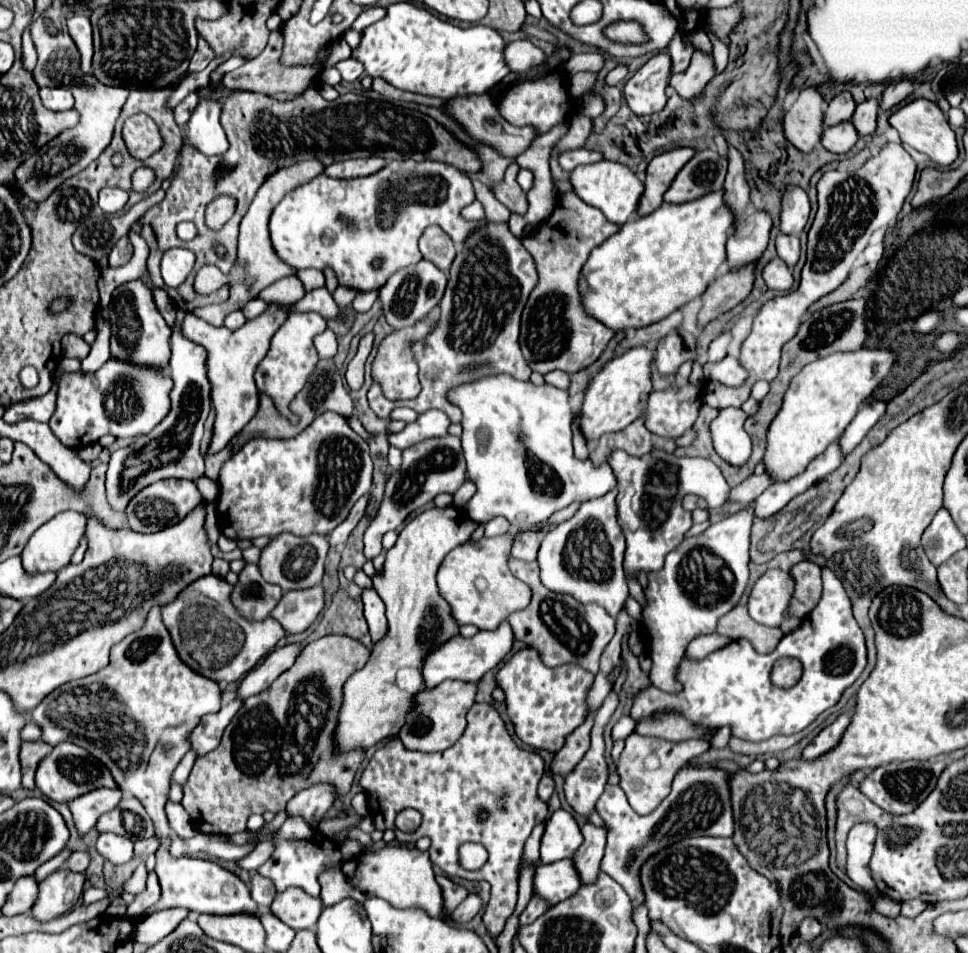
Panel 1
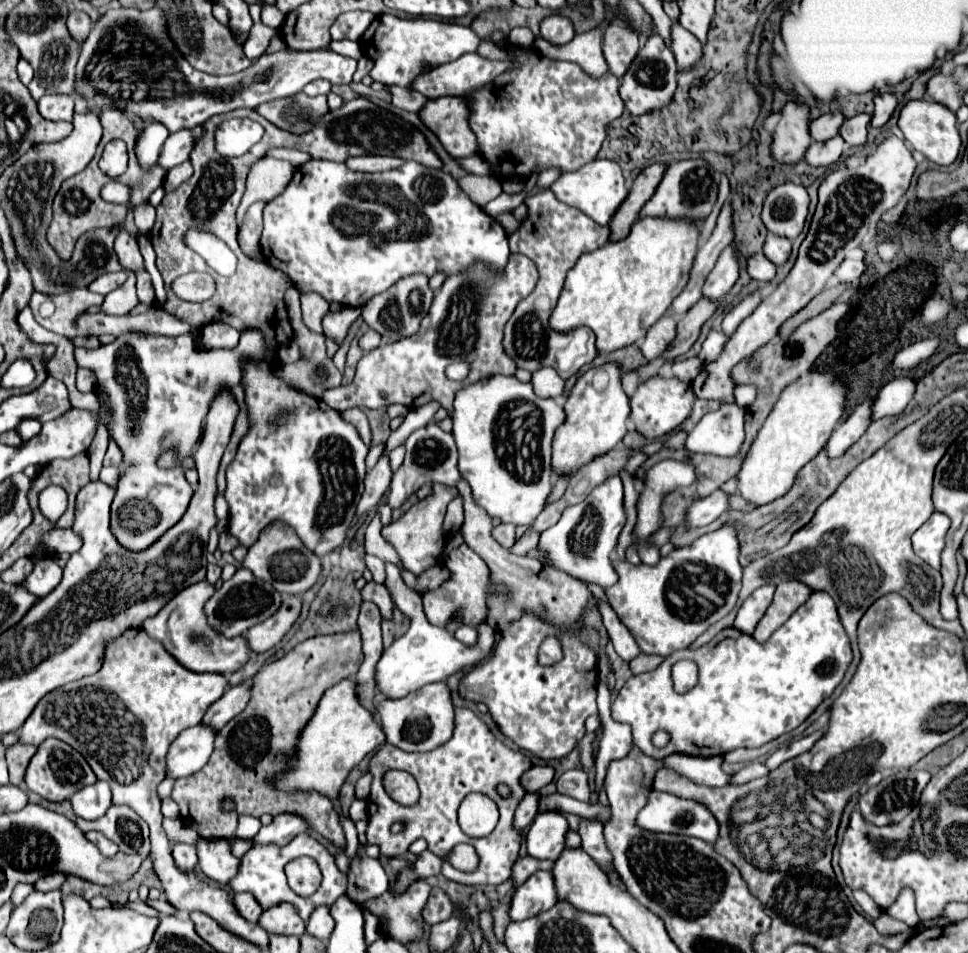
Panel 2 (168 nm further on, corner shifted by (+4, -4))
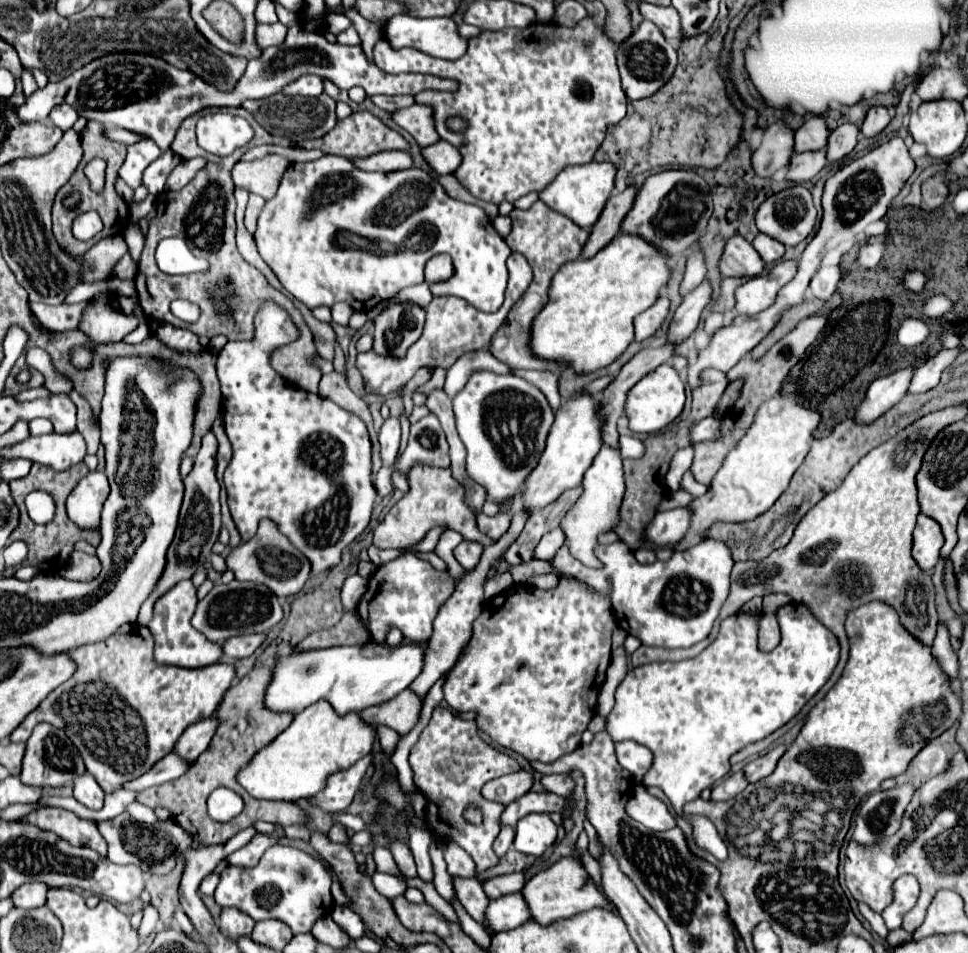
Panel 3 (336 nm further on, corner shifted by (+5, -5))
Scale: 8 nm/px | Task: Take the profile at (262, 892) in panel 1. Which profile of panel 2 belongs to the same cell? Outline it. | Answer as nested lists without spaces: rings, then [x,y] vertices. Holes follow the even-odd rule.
[[[236,894],[234,896],[234,904],[238,908],[238,912],[250,920],[250,922],[258,922],[260,914],[262,914],[262,908],[258,906],[258,902],[254,902],[252,894]]]

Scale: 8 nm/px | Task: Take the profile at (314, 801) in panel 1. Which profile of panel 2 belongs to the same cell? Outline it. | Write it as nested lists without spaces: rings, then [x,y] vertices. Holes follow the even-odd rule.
[[[278,814],[274,816],[272,824],[262,826],[260,832],[254,836],[254,844],[288,844],[296,834],[306,832],[306,818],[298,818],[298,814]]]

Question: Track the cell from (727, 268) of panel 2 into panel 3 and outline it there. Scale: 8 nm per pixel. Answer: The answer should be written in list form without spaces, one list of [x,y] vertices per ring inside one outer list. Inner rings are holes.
[[[703,281],[703,285],[699,285],[693,293],[689,293],[683,299],[683,303],[677,307],[673,321],[669,323],[667,329],[667,343],[679,345],[697,329],[699,315],[703,307],[709,303],[709,299],[711,299],[711,287],[707,281]]]

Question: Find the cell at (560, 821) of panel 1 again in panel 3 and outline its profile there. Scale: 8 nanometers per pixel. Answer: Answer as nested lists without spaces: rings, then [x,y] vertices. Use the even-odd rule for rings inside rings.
[[[531,813],[517,821],[513,847],[521,853],[541,857],[557,841],[557,825],[547,813]]]

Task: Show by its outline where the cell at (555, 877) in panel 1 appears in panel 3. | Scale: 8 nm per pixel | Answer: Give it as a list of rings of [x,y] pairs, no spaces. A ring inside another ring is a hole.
[[[521,893],[499,897],[485,909],[485,925],[493,933],[515,929],[525,921],[529,921],[529,909],[525,907],[525,899]]]

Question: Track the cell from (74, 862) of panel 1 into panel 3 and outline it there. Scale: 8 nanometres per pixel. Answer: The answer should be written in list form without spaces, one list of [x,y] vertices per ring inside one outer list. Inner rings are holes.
[[[23,883],[11,895],[13,905],[17,909],[35,909],[35,907],[41,907],[41,905],[45,905],[47,889],[49,887],[45,883]]]

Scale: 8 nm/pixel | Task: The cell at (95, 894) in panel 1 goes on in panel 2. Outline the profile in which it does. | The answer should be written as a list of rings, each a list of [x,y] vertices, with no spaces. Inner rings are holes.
[[[147,898],[146,903],[162,915],[174,915],[177,912],[176,908],[164,899],[151,900]]]

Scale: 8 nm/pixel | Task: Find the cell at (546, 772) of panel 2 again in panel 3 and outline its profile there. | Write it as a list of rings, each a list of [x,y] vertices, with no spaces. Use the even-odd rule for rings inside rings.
[[[517,771],[517,773],[509,773],[503,777],[497,777],[489,783],[485,783],[483,787],[483,797],[495,803],[511,803],[519,797],[523,797],[533,785],[533,777],[529,771]]]

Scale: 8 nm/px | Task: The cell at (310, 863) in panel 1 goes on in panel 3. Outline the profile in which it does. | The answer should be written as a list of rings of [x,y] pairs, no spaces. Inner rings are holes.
[[[273,845],[255,867],[229,867],[221,871],[221,881],[213,897],[219,907],[235,907],[241,913],[251,915],[253,921],[281,919],[291,927],[293,935],[309,933],[313,923],[333,907],[331,871],[323,861],[309,853],[285,845]],[[305,875],[313,875],[313,881],[303,881]],[[267,887],[273,891],[279,889],[279,893],[263,893]]]

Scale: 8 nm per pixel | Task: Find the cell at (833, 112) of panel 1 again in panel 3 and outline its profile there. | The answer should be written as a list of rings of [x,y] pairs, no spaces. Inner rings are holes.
[[[809,117],[797,131],[795,131],[795,153],[803,151],[819,151],[827,145],[829,129],[823,117]]]

